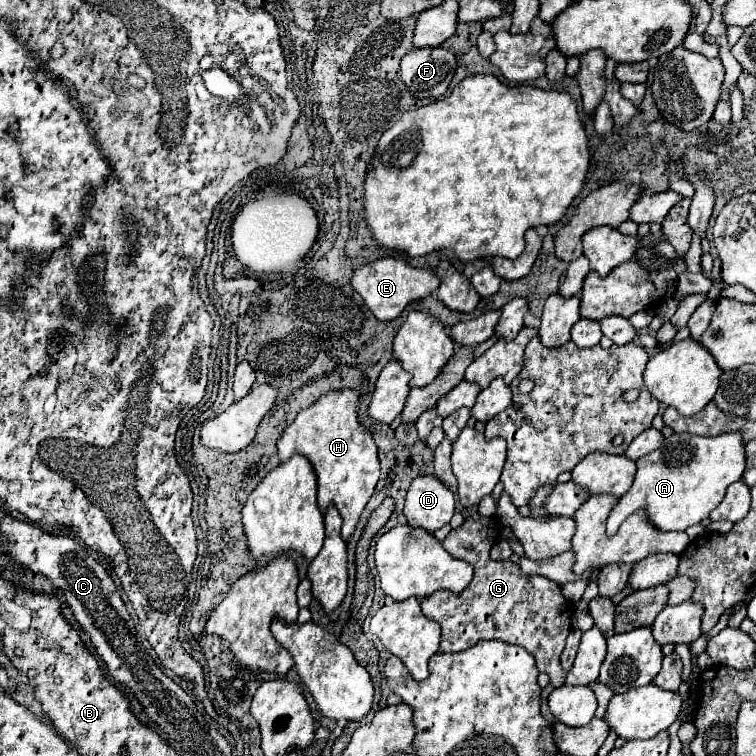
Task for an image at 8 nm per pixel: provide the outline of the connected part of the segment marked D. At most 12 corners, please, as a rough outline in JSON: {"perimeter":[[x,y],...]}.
{"perimeter":[[434,475],[416,477],[404,517],[434,533],[454,515],[454,493]]}

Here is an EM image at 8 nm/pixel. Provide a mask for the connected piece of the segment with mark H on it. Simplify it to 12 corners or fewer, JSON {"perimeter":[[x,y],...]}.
{"perimeter":[[356,389],[320,397],[278,439],[308,457],[318,507],[352,537],[380,477]]}

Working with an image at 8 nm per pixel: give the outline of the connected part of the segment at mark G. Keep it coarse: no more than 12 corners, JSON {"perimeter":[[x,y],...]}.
{"perimeter":[[494,517],[442,543],[474,567],[458,595],[422,599],[440,653],[522,645],[562,687],[576,605],[554,581],[492,561]]}

